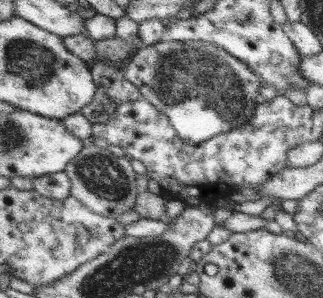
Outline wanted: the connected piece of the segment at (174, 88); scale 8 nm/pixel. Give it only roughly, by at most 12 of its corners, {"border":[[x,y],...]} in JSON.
{"border":[[160,41],[124,69],[194,146],[252,121],[266,86],[210,42]]}

